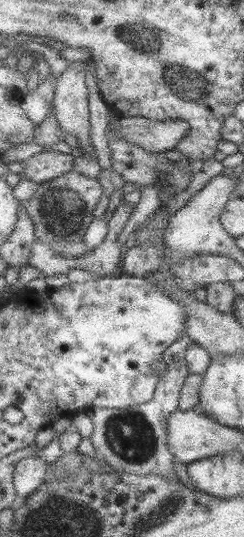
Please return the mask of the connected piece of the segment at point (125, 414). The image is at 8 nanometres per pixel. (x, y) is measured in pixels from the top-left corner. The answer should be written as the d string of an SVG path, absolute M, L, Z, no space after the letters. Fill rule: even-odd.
M184 335L165 351L163 360L167 370L161 377L154 400L130 409L92 408L88 411L94 425L90 439L104 464L133 474L158 474L173 482L180 482L172 466L178 461L167 446L167 419L171 413L179 410L183 385L190 375L187 351L193 341L190 336Z

